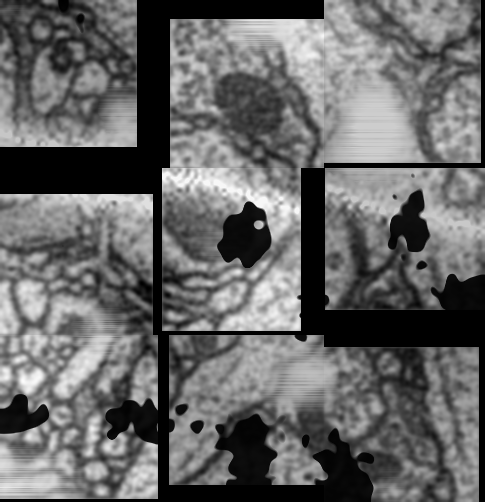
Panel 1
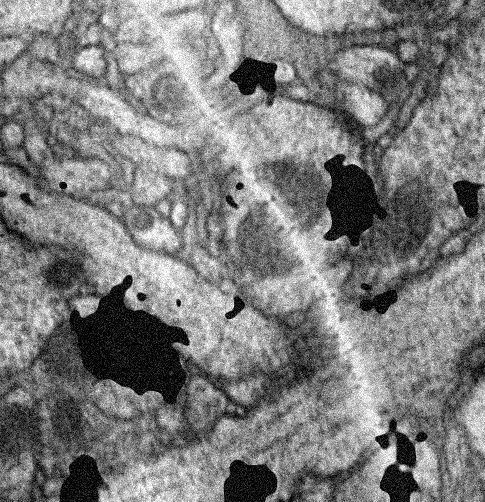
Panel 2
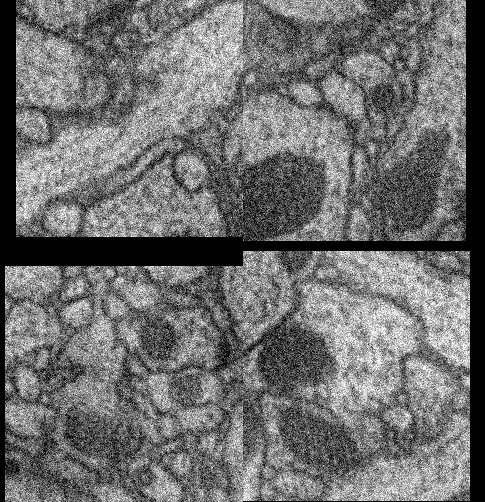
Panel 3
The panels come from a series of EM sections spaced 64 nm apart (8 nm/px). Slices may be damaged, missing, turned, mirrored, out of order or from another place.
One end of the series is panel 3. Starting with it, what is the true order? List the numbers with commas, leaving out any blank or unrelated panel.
3, 2, 1

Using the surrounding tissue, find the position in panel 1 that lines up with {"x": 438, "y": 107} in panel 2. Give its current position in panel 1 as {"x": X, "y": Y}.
{"x": 99, "y": 10}

